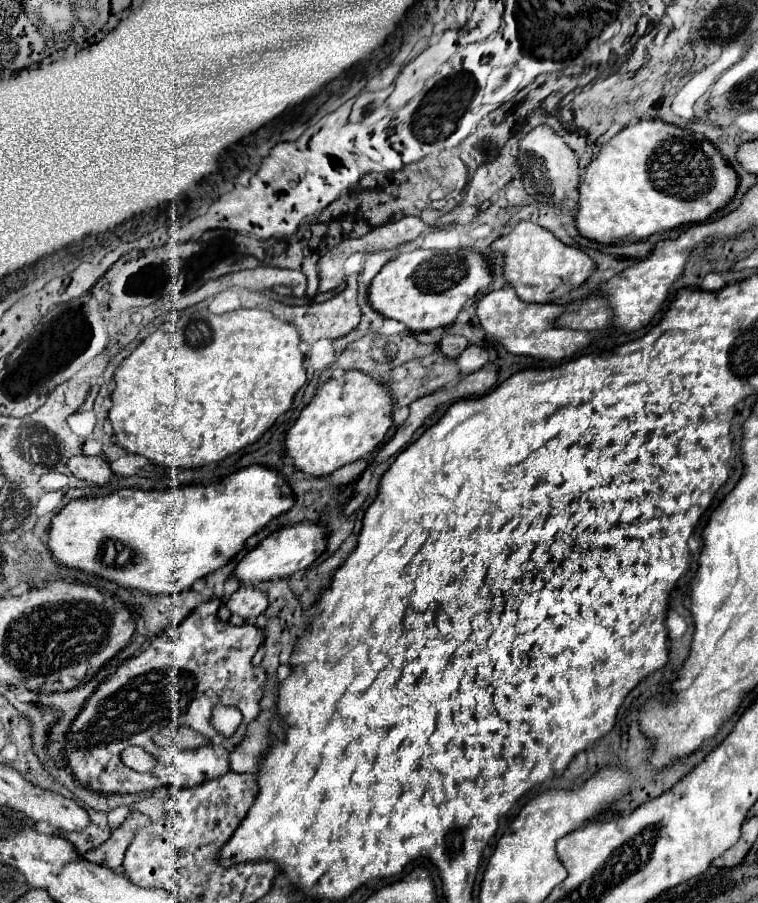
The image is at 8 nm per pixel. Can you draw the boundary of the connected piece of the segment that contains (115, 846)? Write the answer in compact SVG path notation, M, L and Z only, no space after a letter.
M131 812L125 818L125 822L111 832L111 838L107 842L103 842L101 846L89 850L85 854L85 858L89 862L107 866L111 870L117 870L121 866L123 856L125 856L125 850L131 844L131 840L135 838L135 834L139 830L143 830L143 828L149 828L149 826L151 826L151 818L149 816L145 816L141 812Z

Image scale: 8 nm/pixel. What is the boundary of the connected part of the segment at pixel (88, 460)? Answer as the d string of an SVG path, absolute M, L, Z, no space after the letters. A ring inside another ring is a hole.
M73 456L67 462L67 468L81 480L87 480L91 484L107 484L109 478L113 476L109 462L105 462L99 456Z

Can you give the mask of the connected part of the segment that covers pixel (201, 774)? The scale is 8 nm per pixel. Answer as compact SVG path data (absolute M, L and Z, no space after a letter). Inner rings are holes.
M195 612L179 626L165 630L163 636L159 634L153 638L141 654L125 660L97 686L71 724L65 738L63 758L73 778L81 786L101 794L139 794L163 786L175 786L181 790L193 788L227 772L227 748L169 750L157 746L153 738L171 722L177 722L201 732L209 740L227 740L211 724L213 686L213 708L217 704L231 704L237 706L245 718L241 728L229 736L229 748L235 748L235 740L243 736L243 724L247 728L247 720L253 720L261 712L259 702L263 698L267 672L251 666L251 658L261 642L263 632L253 624L223 624L215 616L201 618ZM133 744L139 744L157 756L159 764L155 770L141 774L121 762L121 752Z

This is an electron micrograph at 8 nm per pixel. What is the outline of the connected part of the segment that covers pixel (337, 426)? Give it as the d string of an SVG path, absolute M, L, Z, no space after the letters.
M347 370L341 380L329 380L327 384L323 384L313 400L301 410L299 418L285 436L285 456L293 458L293 466L307 476L329 476L337 468L371 454L383 442L383 436L391 428L391 406L393 400L389 396L389 390L377 378L371 378L357 370Z

